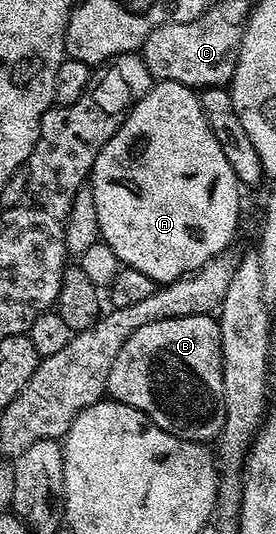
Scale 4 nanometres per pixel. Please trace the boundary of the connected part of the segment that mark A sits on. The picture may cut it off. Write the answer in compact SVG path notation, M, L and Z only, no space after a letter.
M164 80L155 83L150 91L134 101L116 134L112 134L112 138L108 138L108 142L100 150L94 163L94 170L88 177L88 184L94 189L96 198L96 218L100 222L101 243L110 247L112 254L116 254L121 264L140 270L140 274L148 274L148 278L152 278L158 286L170 284L173 280L179 280L181 276L189 276L196 269L203 268L209 260L222 255L231 247L230 243L238 232L238 211L242 208L243 189L236 174L232 174L232 166L228 166L228 158L224 158L224 150L220 150L220 142L216 142L216 134L212 134L208 126L208 118L204 118L204 110L198 101L198 92L180 82Z

